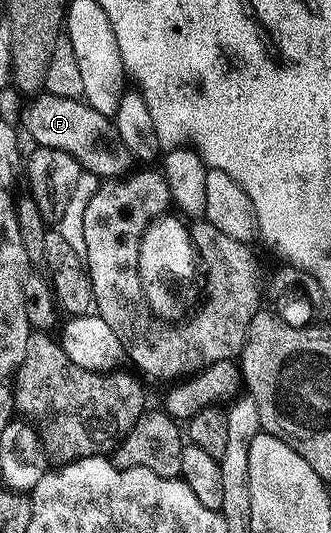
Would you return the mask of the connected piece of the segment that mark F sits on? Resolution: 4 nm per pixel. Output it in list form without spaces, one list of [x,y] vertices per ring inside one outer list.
[[[44,91],[30,97],[33,98],[26,103],[25,110],[21,113],[21,121],[25,124],[24,136],[29,136],[34,141],[34,146],[67,151],[81,164],[86,174],[94,173],[97,179],[120,177],[130,168],[131,156],[128,150],[122,145],[113,145],[114,139],[118,137],[116,130],[109,133],[114,122],[110,121],[105,125],[108,117],[101,121],[103,115],[97,117],[99,111],[95,110],[89,113],[91,107],[81,99],[55,97]]]

